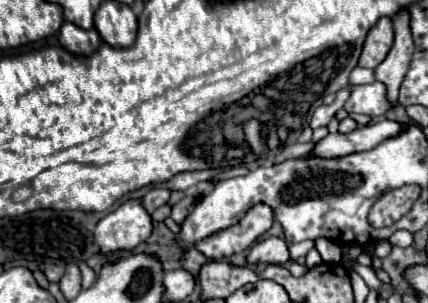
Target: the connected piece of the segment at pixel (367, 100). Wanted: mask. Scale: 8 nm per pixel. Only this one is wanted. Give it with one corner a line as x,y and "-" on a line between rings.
372,82
364,86
352,86
350,98
346,100
344,110
348,114
356,112
356,114
366,114
370,118
386,114
386,110
390,110
390,104
384,96
384,84

